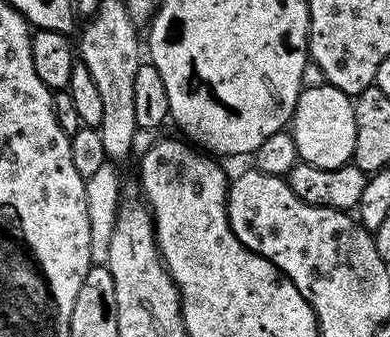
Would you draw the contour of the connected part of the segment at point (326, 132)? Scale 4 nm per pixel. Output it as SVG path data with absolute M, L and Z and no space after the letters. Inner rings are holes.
M328 83L319 87L302 89L297 100L297 110L293 113L291 132L295 139L297 156L302 161L311 163L315 167L334 169L350 164L355 151L355 111L353 110L354 98L348 93L339 91L339 87Z

